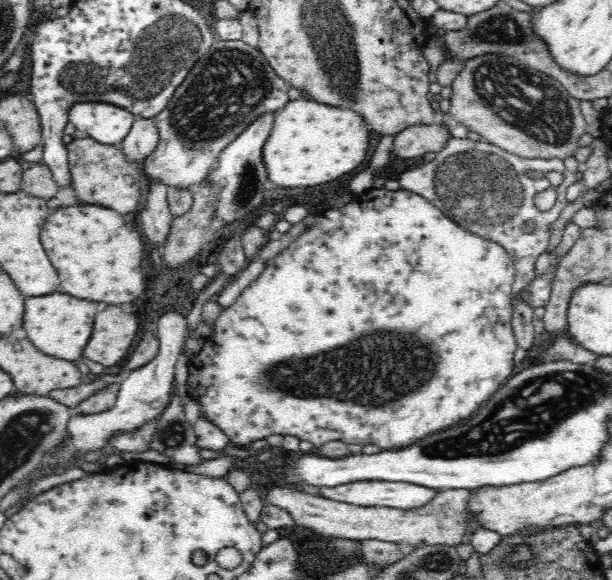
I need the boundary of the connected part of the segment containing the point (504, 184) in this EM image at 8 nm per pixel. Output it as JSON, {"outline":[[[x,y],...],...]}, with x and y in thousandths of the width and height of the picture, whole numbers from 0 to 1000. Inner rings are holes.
{"outline":[[[739,234],[699,283],[654,303],[654,321],[660,328],[693,338],[757,395],[801,412],[830,433],[842,462],[837,502],[843,507],[859,498],[876,478],[876,445],[894,434],[897,397],[922,357],[930,357],[925,328],[938,314],[943,314],[941,302],[922,288],[922,278],[915,272],[848,276],[807,248]],[[894,297],[915,297],[922,310],[908,328],[910,343],[902,359],[886,364],[873,353],[873,338],[899,326],[902,314],[891,303]],[[858,383],[874,386],[868,402],[853,398]]]}

